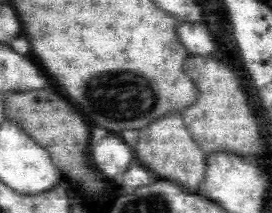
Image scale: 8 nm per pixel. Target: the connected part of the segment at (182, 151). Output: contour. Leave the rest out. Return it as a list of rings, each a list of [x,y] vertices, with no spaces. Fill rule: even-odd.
[[[175,114],[163,116],[163,120],[143,128],[139,142],[131,142],[131,144],[137,144],[137,146],[134,146],[134,154],[143,163],[143,166],[147,166],[151,172],[155,172],[163,180],[177,182],[179,186],[187,188],[189,192],[197,192],[199,184],[205,180],[207,156],[193,142],[193,138],[187,132],[181,116],[175,116]]]

